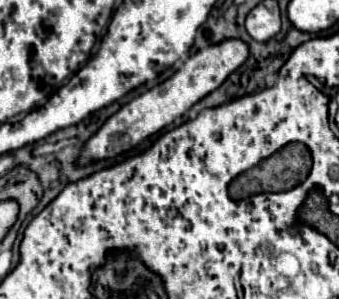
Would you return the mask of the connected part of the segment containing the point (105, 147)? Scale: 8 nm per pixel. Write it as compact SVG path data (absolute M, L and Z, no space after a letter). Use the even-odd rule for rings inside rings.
M225 39L217 45L209 45L209 47L197 51L183 63L183 67L173 77L155 85L153 89L145 91L143 95L135 97L133 101L123 105L113 117L109 117L105 121L105 125L85 143L79 163L85 165L89 161L111 159L111 157L139 145L143 139L161 131L163 127L171 125L187 109L191 109L197 101L201 101L211 91L215 91L235 69L239 69L247 61L247 57L249 57L249 47L241 39Z

